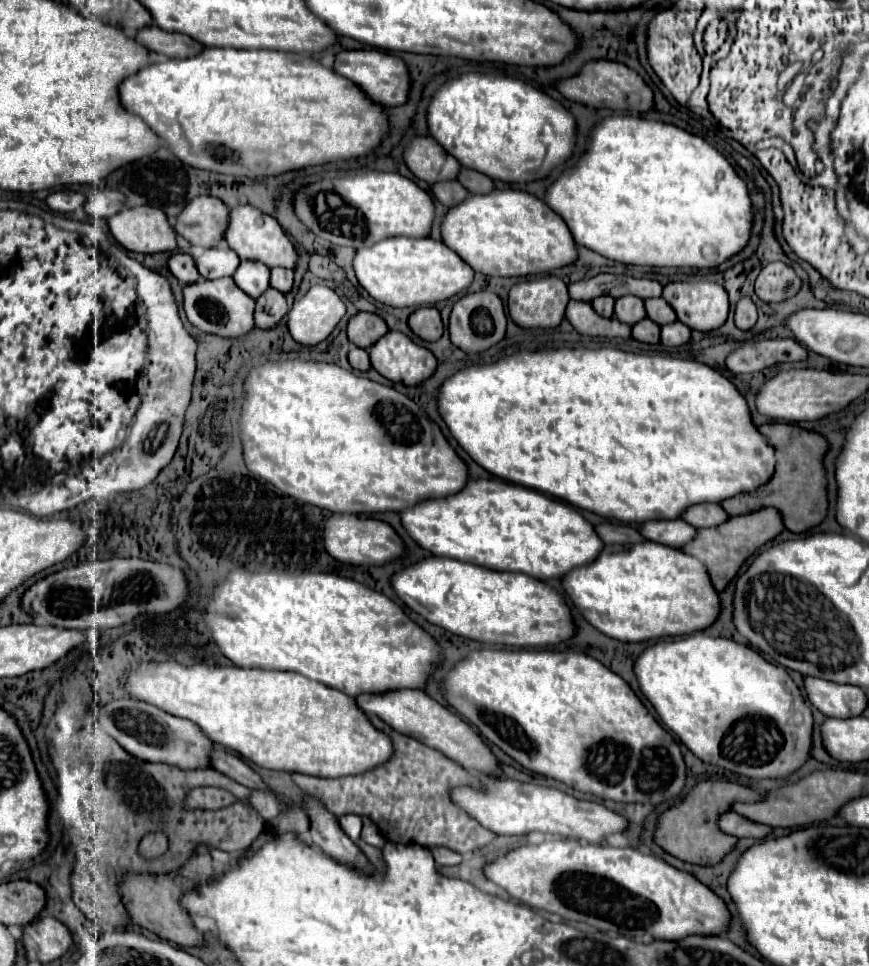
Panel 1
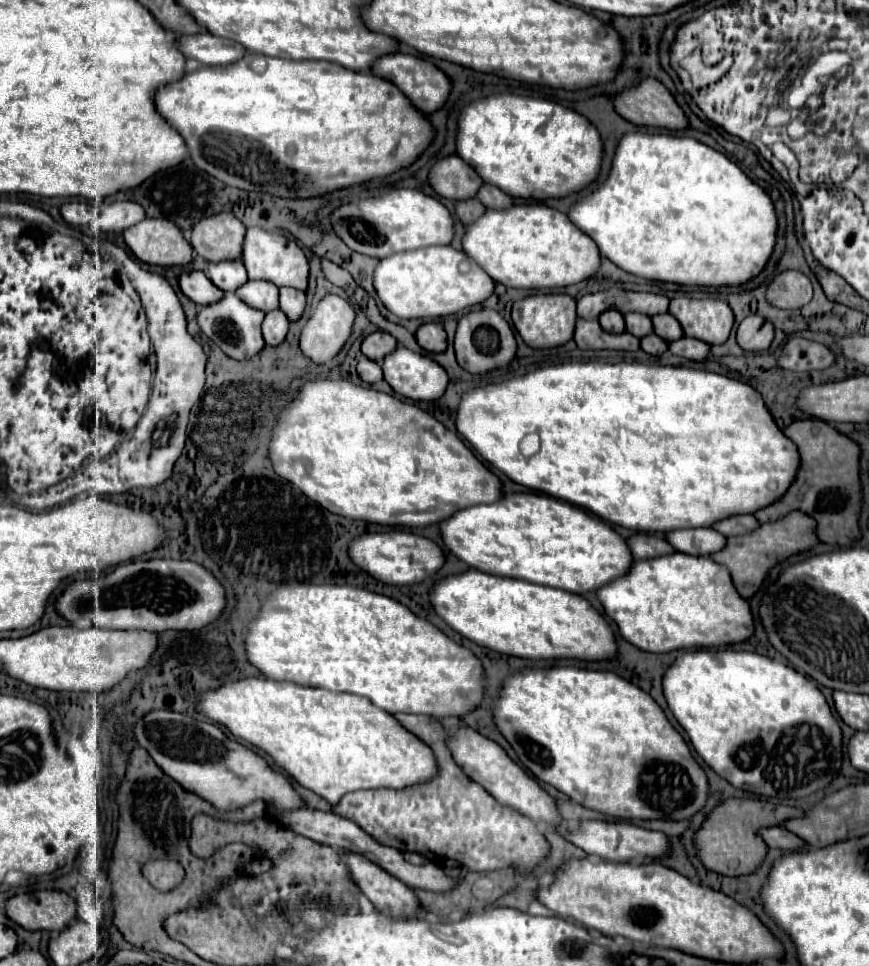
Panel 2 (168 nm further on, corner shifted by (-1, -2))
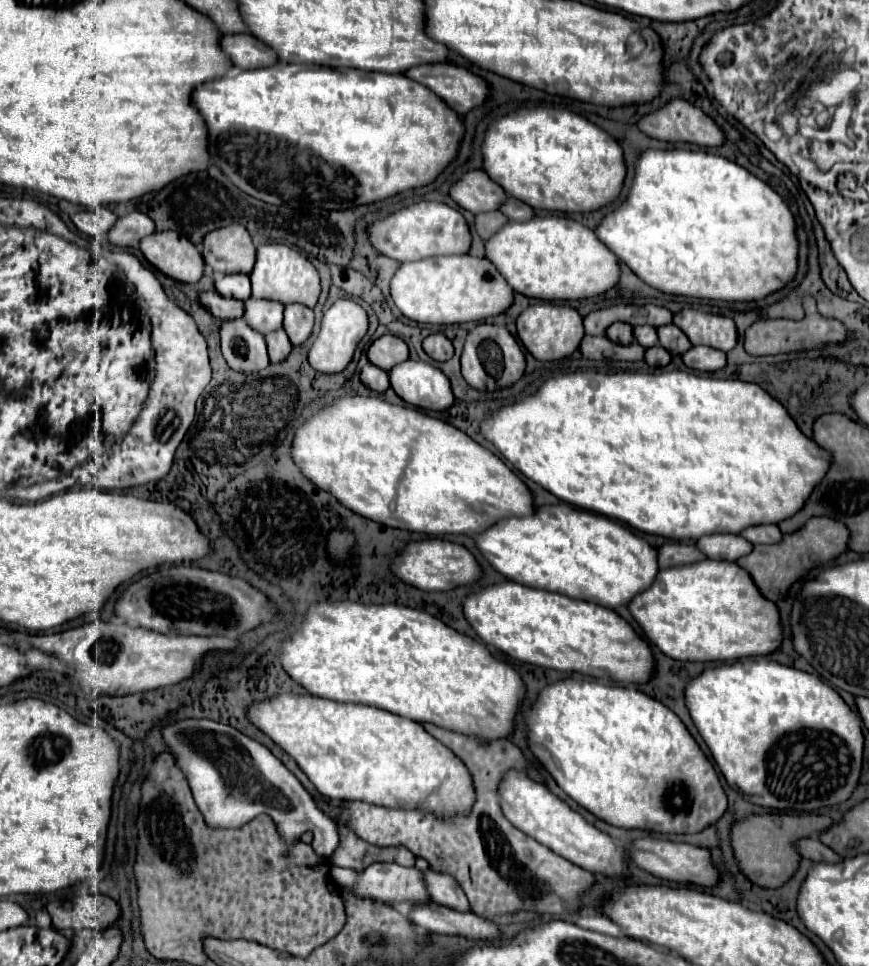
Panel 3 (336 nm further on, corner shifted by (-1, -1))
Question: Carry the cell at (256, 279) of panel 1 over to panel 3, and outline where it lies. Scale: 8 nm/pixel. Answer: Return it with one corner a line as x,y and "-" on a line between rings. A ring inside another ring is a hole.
251,297
249,301
245,301
245,321
261,335
273,333
283,327
283,305
277,301
263,301

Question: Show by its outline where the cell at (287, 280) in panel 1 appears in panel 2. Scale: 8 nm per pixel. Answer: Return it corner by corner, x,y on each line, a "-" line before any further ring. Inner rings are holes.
279,288
279,308
289,316
289,320
297,320
305,308
305,292
297,288

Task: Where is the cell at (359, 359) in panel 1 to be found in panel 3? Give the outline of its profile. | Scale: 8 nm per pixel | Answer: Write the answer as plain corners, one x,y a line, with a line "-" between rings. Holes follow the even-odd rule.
367,363
361,371
361,381
365,387
369,387
373,393
385,393
389,389
389,375
385,371
381,371
379,367

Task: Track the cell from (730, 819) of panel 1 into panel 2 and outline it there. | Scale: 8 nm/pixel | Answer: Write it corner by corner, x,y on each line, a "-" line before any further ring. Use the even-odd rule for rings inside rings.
771,826
771,828
763,828
759,830
759,836
765,840
767,846
771,848
781,848
781,850
797,850
803,848
803,840
797,838
795,834
779,828
779,826

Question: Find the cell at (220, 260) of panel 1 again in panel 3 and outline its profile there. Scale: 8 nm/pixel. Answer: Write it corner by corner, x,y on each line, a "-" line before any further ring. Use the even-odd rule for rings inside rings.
219,275
215,279
215,289
221,297
233,297
245,301
251,297
247,275

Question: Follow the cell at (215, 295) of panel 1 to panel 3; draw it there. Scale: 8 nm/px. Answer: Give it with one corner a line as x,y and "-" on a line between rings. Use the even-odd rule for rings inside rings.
245,319
221,325
221,351
227,365
239,373
257,373
269,365
265,337
249,329

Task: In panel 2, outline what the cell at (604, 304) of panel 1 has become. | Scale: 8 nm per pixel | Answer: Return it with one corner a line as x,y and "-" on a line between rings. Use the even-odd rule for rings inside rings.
609,308
605,310
601,316
599,316
599,324
603,330
609,330
609,332
623,332
625,330
625,322
623,322
623,314

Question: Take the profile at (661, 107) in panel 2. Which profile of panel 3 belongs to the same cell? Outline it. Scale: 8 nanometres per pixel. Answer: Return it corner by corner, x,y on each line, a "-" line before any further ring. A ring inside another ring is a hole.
673,99
657,113
643,117
639,121
639,129
643,133
647,133
649,137
653,137
657,141
665,141
665,143
693,143
699,147
723,147
723,143
725,143
723,129
709,115
705,115
701,109
693,107
691,103
687,103
683,99

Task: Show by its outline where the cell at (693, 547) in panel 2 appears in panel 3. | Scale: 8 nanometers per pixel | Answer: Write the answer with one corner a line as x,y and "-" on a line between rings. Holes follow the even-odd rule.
705,535
697,541
697,547
709,559
737,561
753,551
753,543
745,541
741,535

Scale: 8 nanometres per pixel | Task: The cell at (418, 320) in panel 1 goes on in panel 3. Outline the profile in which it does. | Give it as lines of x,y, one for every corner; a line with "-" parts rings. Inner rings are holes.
443,333
429,335
423,341
423,349
435,361
449,361
453,357
453,345
451,345
451,341

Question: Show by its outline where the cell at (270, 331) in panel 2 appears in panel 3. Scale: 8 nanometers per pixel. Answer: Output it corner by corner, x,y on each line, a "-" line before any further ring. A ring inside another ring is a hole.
279,329
279,333
269,333
265,339
267,339
271,363
281,363
289,357
293,345
291,345
291,341
283,329

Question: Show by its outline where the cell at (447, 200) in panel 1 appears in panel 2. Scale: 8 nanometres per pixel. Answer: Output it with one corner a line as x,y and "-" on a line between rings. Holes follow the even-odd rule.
469,198
469,200
457,200
455,202
455,214
459,216
459,220
463,224
473,222
473,218
477,218
477,214
483,214
485,206
477,200
477,198

